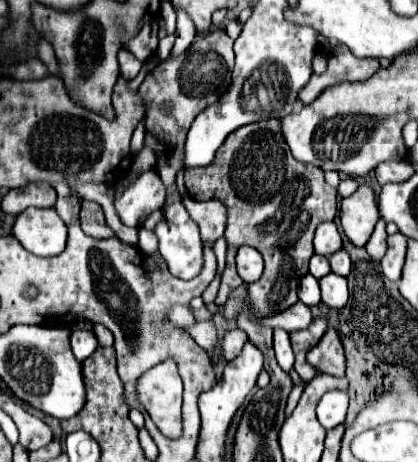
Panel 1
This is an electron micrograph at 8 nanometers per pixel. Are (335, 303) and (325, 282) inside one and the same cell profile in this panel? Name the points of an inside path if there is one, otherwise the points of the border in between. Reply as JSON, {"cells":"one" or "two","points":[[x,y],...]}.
{"cells":"one","points":[[332,301]]}

